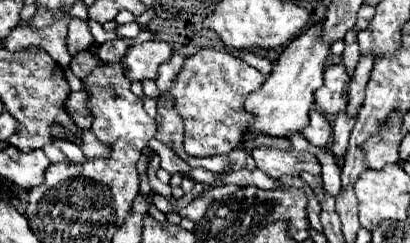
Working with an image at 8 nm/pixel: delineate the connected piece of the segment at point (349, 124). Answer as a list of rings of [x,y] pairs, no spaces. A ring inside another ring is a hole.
[[[345,112],[337,114],[335,126],[333,126],[333,144],[331,144],[331,152],[337,160],[337,166],[343,166],[343,158],[345,158],[345,150],[347,150],[347,142],[349,142],[349,134],[353,130],[355,118],[349,118]]]

